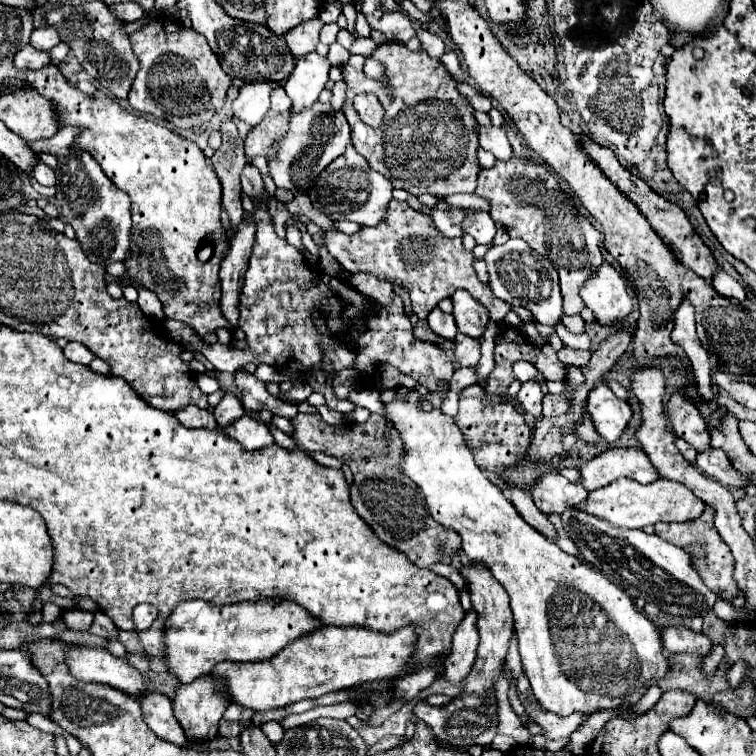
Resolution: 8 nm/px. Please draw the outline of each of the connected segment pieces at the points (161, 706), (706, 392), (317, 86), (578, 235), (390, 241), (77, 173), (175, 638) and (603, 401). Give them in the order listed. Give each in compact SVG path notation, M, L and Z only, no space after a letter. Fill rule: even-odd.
M152 692L144 698L140 698L140 704L142 704L146 724L150 726L150 730L158 738L162 738L166 742L172 742L172 744L178 744L178 746L192 744L186 738L186 734L184 734L182 726L178 724L178 720L174 718L174 714L170 710L170 700L164 694Z
M684 300L680 308L674 312L674 330L672 330L672 340L680 344L694 368L694 376L700 388L702 398L712 398L712 366L708 362L708 352L702 348L698 336L696 336L696 324L694 324L694 308Z
M308 52L296 60L296 66L284 84L284 90L292 100L292 112L300 112L318 100L328 82L330 66L328 58L316 52Z
M512 156L506 162L496 160L490 170L480 170L476 194L490 202L492 218L502 222L510 236L520 236L536 252L550 252L548 258L560 276L564 312L578 314L584 308L578 294L580 284L604 262L604 258L600 252L600 232L576 208L572 196L562 190L560 180L534 158Z
M392 200L384 224L372 228L364 226L352 236L336 230L326 230L324 244L346 272L366 272L376 276L378 280L386 280L394 286L406 288L412 300L412 310L420 320L424 320L438 306L440 300L450 298L456 290L468 290L480 304L488 308L490 320L494 322L502 322L506 314L512 312L510 304L498 300L492 294L490 286L478 280L472 268L474 256L462 246L462 238L448 238L440 234L428 216L410 208L406 202Z
M60 128L52 138L28 142L28 148L34 154L52 152L58 158L54 198L58 202L64 222L68 222L74 228L86 258L100 266L108 266L112 262L124 262L130 256L130 230L132 230L130 198L126 192L120 192L108 180L108 176L104 176L104 172L96 166L92 156L88 156L88 152L68 148L68 144L72 144L74 138L76 132L72 132L72 128Z
M264 598L256 602L240 602L232 606L214 606L200 600L180 604L166 620L166 666L170 674L190 684L210 674L218 662L260 662L276 656L286 644L298 636L310 634L324 624L308 614L300 604L286 598Z
M596 384L588 394L586 410L594 422L596 432L606 442L616 442L624 432L628 420L632 418L632 410L626 400L620 400L606 384Z

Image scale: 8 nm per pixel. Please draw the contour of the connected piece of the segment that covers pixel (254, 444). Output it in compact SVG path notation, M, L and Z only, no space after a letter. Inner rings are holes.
M244 414L238 420L234 420L232 424L222 428L230 438L238 440L246 450L260 450L264 446L274 444L274 438L268 430L268 426L264 422L260 422L258 418Z

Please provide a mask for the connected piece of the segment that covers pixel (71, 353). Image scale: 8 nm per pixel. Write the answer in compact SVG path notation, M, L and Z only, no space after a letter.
M68 342L66 346L64 346L64 356L68 358L68 360L72 360L72 362L78 362L78 364L90 364L96 356L94 356L94 352L90 352L84 344L80 344L80 342Z

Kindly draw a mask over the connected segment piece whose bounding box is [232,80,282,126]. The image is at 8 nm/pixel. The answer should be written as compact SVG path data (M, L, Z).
M250 82L242 84L238 98L232 102L232 112L246 124L258 124L264 114L270 110L270 94L274 88L282 86L280 82Z

